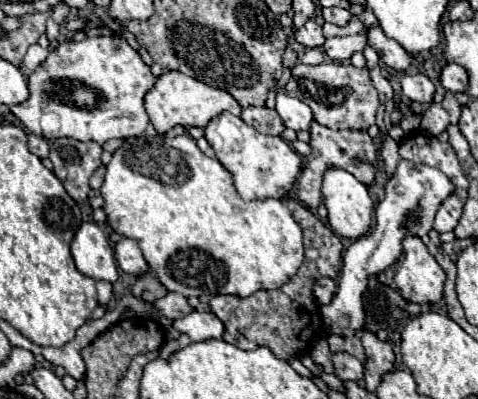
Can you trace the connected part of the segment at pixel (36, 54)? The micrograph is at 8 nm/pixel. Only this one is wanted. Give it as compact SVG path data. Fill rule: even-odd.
M32 44L32 46L28 48L28 52L26 52L24 64L26 64L30 70L34 70L36 66L40 66L40 64L44 62L46 56L48 56L48 50L46 50L46 48L40 48L38 44Z

